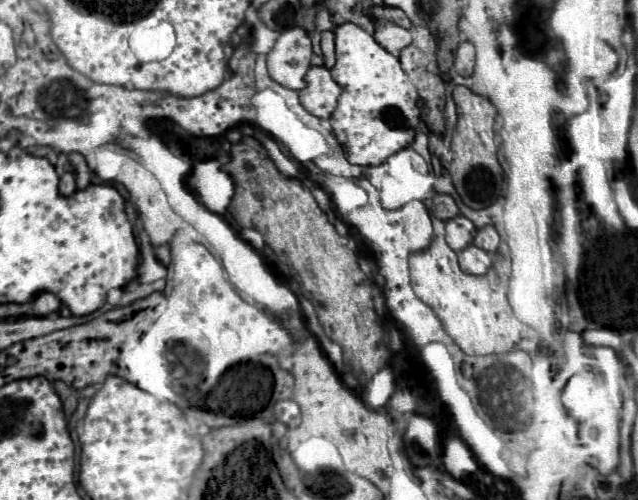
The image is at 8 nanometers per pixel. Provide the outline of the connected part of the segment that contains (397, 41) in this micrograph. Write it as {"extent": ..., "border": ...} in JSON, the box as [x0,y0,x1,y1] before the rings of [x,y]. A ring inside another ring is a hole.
{"extent":[373,23,411,57],"border":[[[377,23],[373,37],[395,57],[399,57],[399,51],[411,43],[411,33],[395,23]]]}

